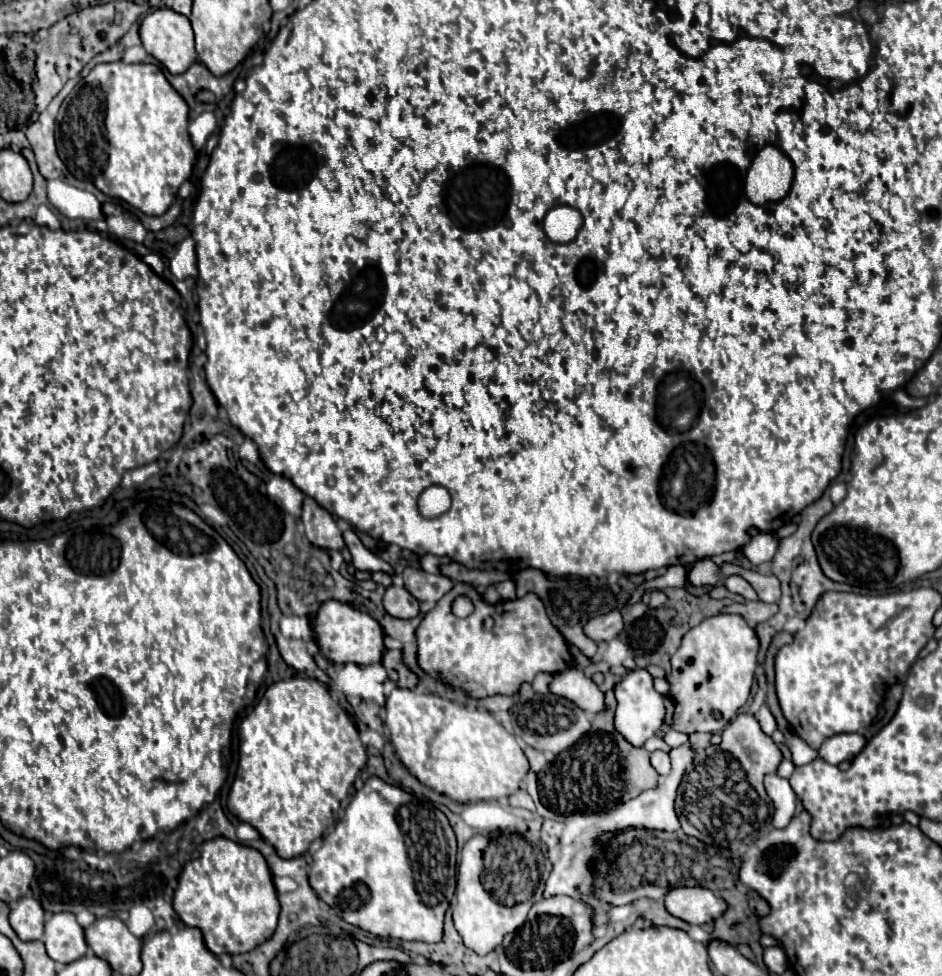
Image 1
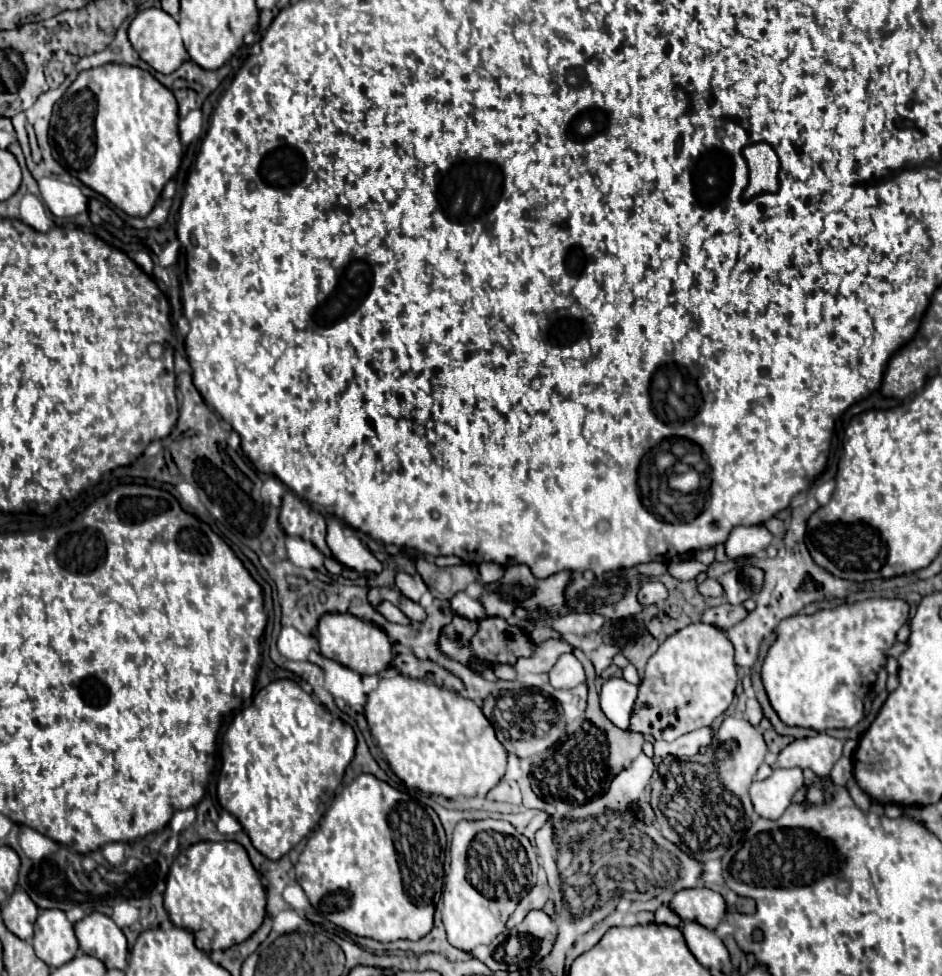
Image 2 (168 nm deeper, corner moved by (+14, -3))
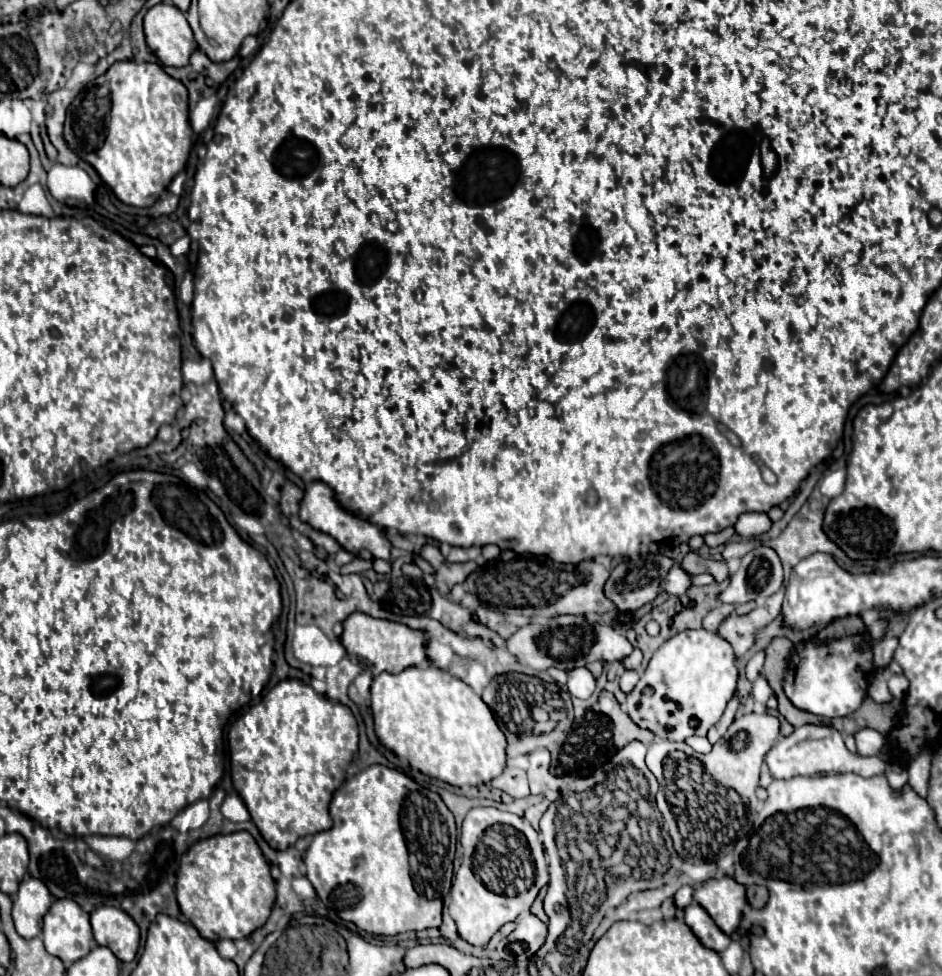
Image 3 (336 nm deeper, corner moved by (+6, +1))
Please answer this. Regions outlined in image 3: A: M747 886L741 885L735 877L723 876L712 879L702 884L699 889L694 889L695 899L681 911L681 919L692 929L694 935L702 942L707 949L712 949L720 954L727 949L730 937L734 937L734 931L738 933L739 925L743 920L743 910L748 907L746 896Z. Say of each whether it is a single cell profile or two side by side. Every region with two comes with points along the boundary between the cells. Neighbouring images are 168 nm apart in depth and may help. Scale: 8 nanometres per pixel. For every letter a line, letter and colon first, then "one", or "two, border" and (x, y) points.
A: two, border (694, 900), (711, 919), (729, 937)

